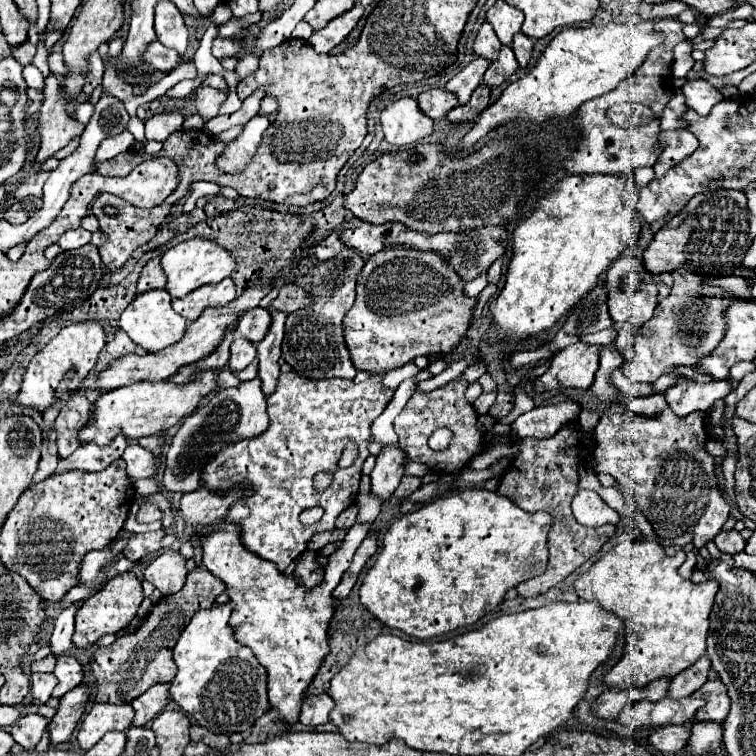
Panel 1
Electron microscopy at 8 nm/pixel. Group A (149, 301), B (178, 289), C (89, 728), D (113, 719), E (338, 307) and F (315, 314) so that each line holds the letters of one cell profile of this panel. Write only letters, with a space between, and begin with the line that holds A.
A
B
C D
E F

